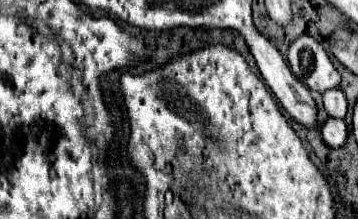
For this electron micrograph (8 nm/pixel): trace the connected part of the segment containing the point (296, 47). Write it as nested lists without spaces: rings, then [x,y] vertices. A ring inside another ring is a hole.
[[[301,35],[289,47],[289,67],[295,77],[309,89],[325,93],[341,85],[341,73],[333,67],[321,41],[311,35]]]

